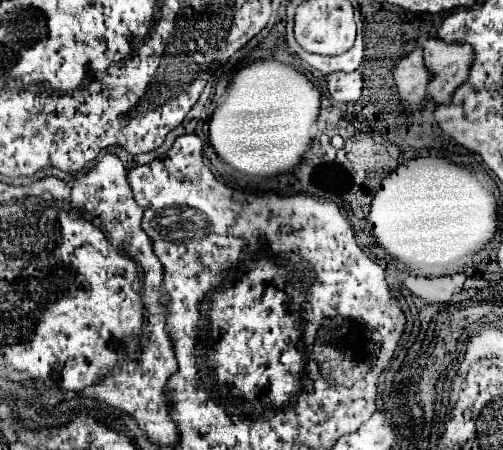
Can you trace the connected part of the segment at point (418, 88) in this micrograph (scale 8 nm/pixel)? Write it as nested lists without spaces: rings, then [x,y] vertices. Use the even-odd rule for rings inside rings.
[[[415,49],[405,59],[401,59],[393,75],[397,91],[405,101],[409,101],[411,105],[419,105],[425,101],[427,83],[431,81],[433,73],[425,67],[423,49]]]

